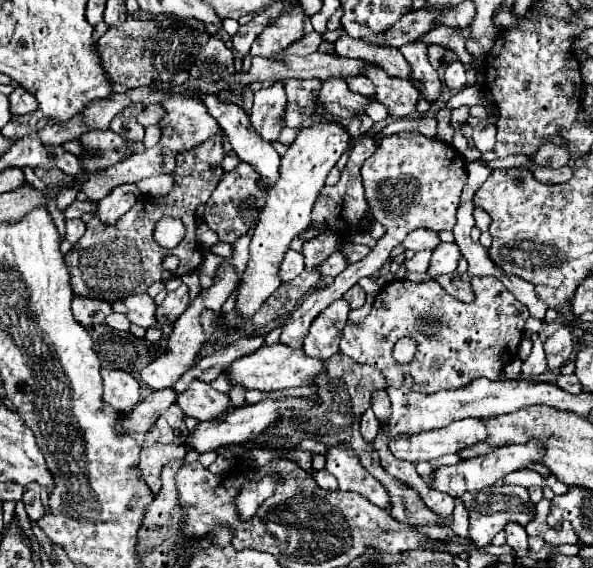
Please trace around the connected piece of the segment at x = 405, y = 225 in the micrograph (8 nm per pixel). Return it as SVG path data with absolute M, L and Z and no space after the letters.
M394 133L378 145L376 153L368 157L362 165L362 185L366 201L370 205L372 217L384 225L386 233L378 239L376 247L362 261L352 263L350 269L342 271L334 283L322 291L308 295L300 307L296 307L284 321L280 343L288 347L302 347L302 341L310 329L310 323L318 313L322 313L332 301L340 299L352 285L362 277L372 277L390 257L392 249L400 245L408 233L424 227L432 231L454 229L456 209L460 203L462 187L466 183L466 163L464 157L448 143L424 137L420 133Z

